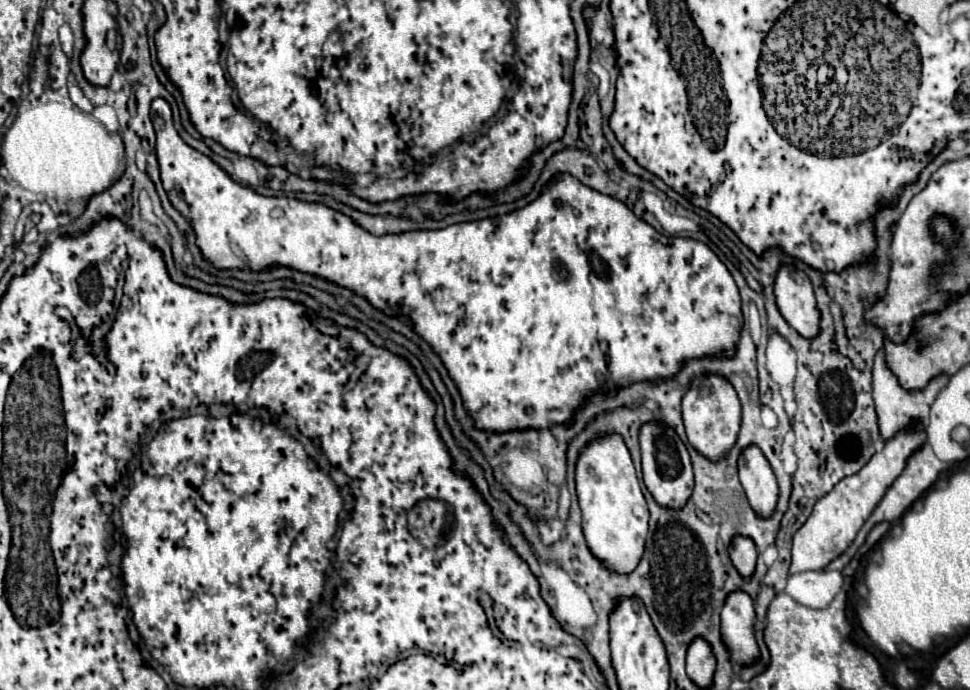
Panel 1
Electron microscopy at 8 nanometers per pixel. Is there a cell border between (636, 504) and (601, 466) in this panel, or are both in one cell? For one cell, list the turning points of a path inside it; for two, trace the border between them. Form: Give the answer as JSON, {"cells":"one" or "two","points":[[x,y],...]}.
{"cells":"one","points":[[613,489]]}

